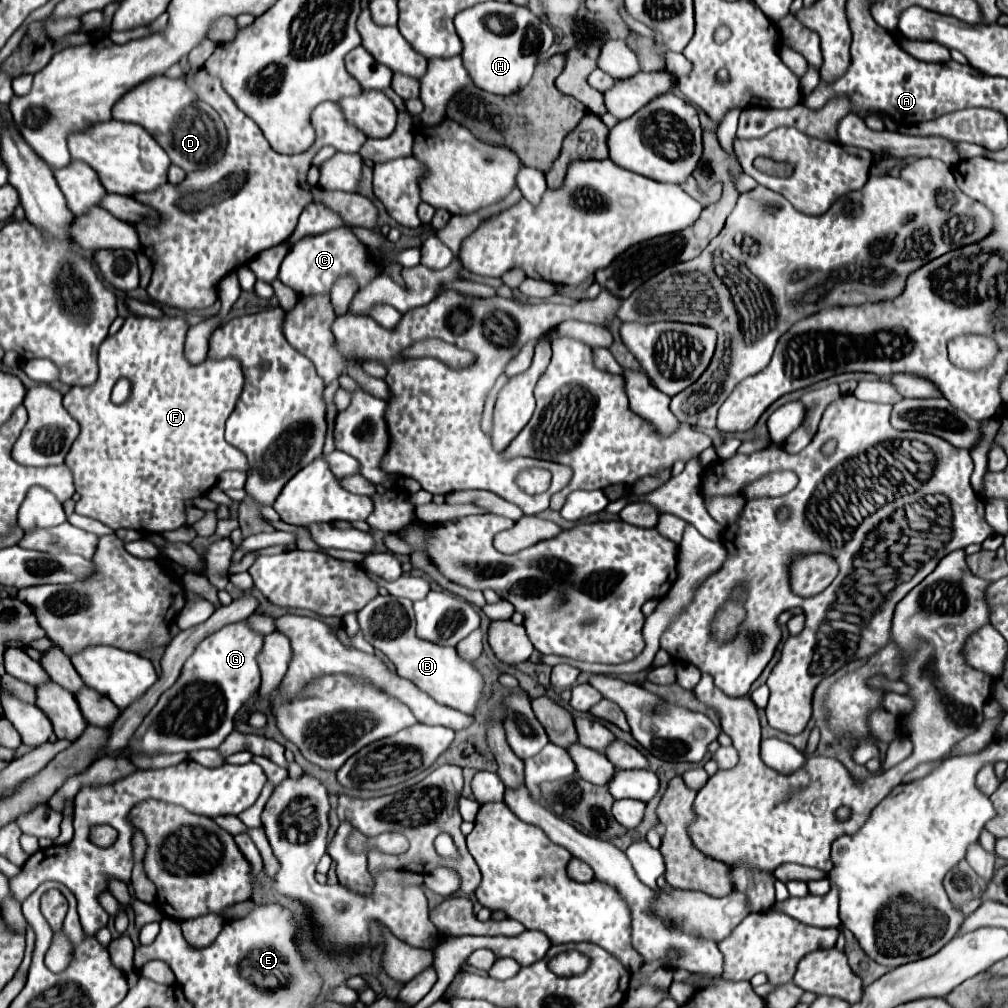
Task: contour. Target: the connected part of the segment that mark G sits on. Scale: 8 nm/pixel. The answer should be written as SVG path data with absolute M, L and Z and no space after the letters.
M241 620L223 626L199 642L177 682L161 694L159 702L133 734L129 750L133 754L157 754L219 748L233 732L233 716L237 710L257 694L261 686L257 656L263 650L263 638L265 636L255 632L247 620Z

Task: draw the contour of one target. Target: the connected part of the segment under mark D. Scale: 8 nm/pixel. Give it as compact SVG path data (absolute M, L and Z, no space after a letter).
M157 76L149 82L143 82L141 86L137 86L137 90L125 94L125 98L121 98L121 102L117 102L117 106L113 106L113 118L121 120L121 122L133 122L133 124L141 124L145 130L149 130L149 134L161 144L165 146L165 152L169 154L171 162L181 166L187 172L199 170L207 164L217 162L227 146L227 132L225 132L225 124L221 120L221 116L205 102L201 102L185 84L183 78L167 78L167 76Z

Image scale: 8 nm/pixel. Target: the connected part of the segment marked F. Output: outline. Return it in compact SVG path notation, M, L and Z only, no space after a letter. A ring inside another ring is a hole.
M129 316L125 320L125 324L121 326L121 330L113 336L113 338L105 338L105 342L99 346L99 378L95 384L91 386L73 386L65 396L63 396L63 406L67 408L67 412L79 422L81 426L81 434L77 436L77 440L73 442L65 464L69 466L71 474L73 474L73 482L75 482L75 490L81 496L79 502L75 504L75 512L81 516L89 516L95 518L99 522L103 522L109 528L133 528L142 534L159 534L167 532L167 530L177 530L181 526L187 524L187 516L185 516L185 502L197 496L203 496L209 492L209 488L215 486L217 478L227 472L227 470L239 470L239 472L249 472L249 462L245 458L245 454L241 450L237 450L235 446L231 446L223 434L225 434L225 420L229 418L229 414L235 410L235 402L241 396L241 390L245 386L245 374L243 374L243 366L237 358L221 358L221 360L211 360L205 358L201 364L191 364L185 358L185 338L189 332L189 324L183 318L175 318L175 316L161 316L161 318L147 318L147 316ZM119 378L127 378L131 382L131 394L125 400L125 404L113 404L111 402L111 390L115 386L115 382Z

